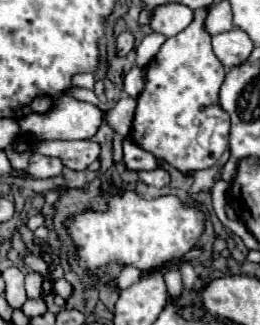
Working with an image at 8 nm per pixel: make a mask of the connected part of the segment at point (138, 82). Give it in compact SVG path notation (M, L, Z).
M133 67L127 77L125 77L125 93L129 97L137 97L141 93L141 87L143 87L143 79L145 79L145 71L139 69L139 67Z

